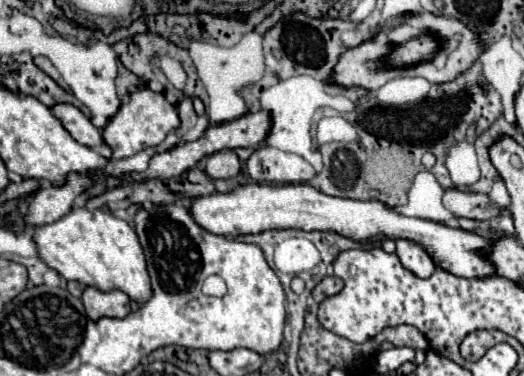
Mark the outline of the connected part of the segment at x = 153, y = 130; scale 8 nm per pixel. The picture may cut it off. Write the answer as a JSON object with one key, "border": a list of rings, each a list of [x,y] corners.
{"border":[[[148,86],[140,88],[136,92],[130,94],[130,100],[126,104],[120,106],[118,114],[106,124],[104,128],[104,142],[110,146],[112,150],[112,158],[130,158],[146,148],[154,148],[158,146],[166,134],[174,128],[178,128],[180,118],[176,108],[166,100],[166,96],[162,92],[152,92]]]}

